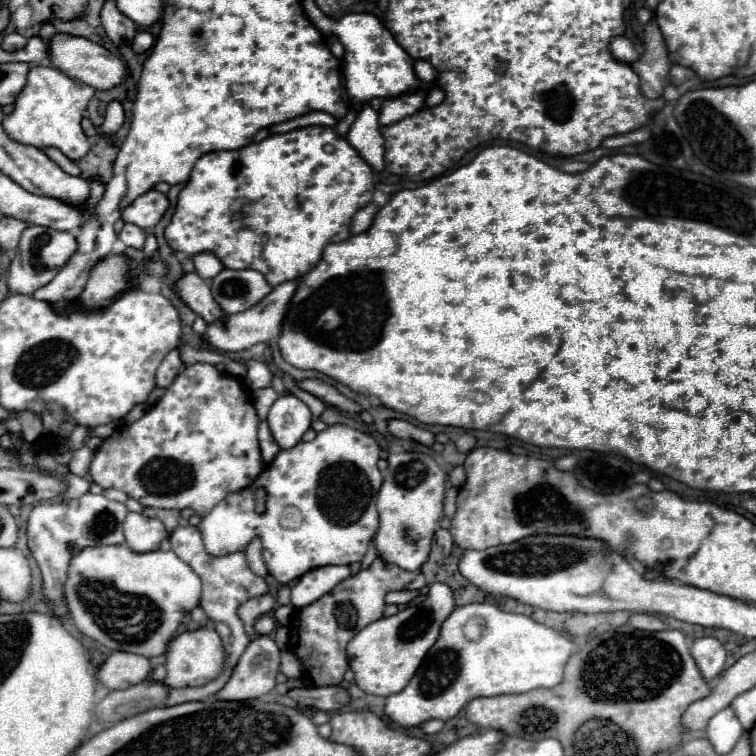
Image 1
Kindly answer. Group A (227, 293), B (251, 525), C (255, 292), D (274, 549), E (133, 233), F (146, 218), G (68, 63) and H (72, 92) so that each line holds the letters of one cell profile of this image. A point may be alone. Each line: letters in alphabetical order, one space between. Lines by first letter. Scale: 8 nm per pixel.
A C
B D
E
F
G
H

